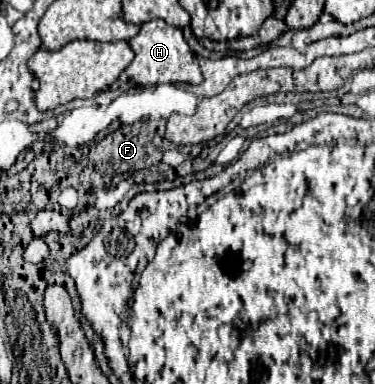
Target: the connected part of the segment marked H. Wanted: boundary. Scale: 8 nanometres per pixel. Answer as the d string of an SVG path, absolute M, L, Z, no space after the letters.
M151 20L141 24L139 34L129 40L131 50L135 52L133 62L127 66L125 74L135 80L139 86L155 86L155 84L177 84L177 82L187 82L187 84L201 84L201 70L197 64L195 54L191 52L189 44L183 38L183 32L165 20Z

